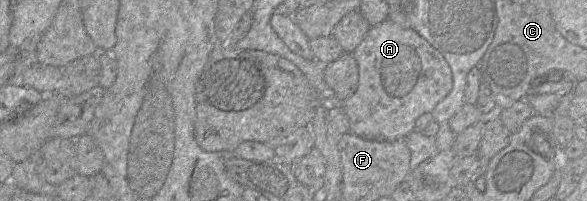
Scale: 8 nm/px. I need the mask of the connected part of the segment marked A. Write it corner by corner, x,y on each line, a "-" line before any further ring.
388,18
377,24
371,26
362,42
357,48
351,53
358,64
358,86
356,91
345,100
341,105
349,120
349,132
366,140
403,140
414,128
415,120
425,113
431,113
435,106
443,100
452,89
452,73
449,65
443,58
443,56
434,49
424,38
422,38
416,31
402,27

